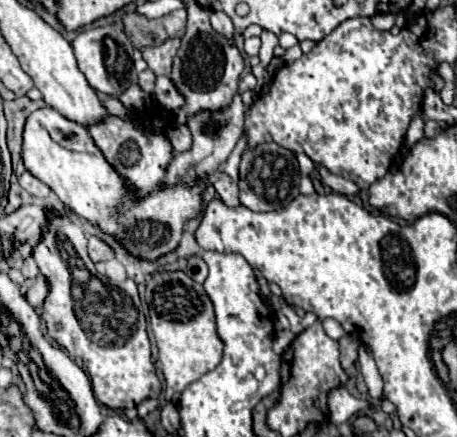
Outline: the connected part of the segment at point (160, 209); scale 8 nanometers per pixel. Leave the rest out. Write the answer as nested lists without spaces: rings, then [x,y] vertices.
[[[42,107],[42,109],[36,109],[34,113],[28,115],[26,125],[24,125],[24,135],[22,135],[22,159],[24,159],[24,167],[36,179],[46,183],[68,209],[72,209],[76,215],[84,217],[92,225],[98,225],[102,231],[114,235],[130,253],[134,253],[136,257],[142,257],[142,259],[152,261],[164,253],[174,251],[180,243],[184,221],[196,217],[200,213],[200,207],[202,207],[202,191],[206,185],[166,187],[166,189],[158,187],[156,193],[148,195],[146,199],[136,201],[132,189],[128,189],[124,185],[122,177],[104,159],[104,155],[98,151],[92,137],[88,135],[88,131],[82,125],[68,121],[66,117],[62,117],[52,107]]]

